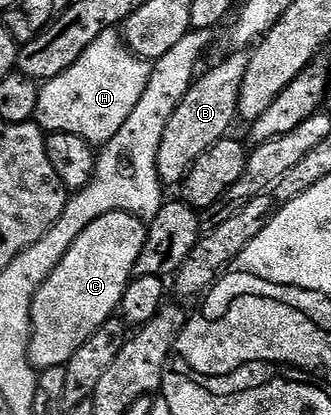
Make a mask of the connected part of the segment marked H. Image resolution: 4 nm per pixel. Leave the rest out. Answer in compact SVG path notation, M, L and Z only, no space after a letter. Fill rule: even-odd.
M117 29L105 30L75 65L41 85L34 120L45 133L76 135L93 146L103 146L120 132L150 76L151 63L132 54Z

